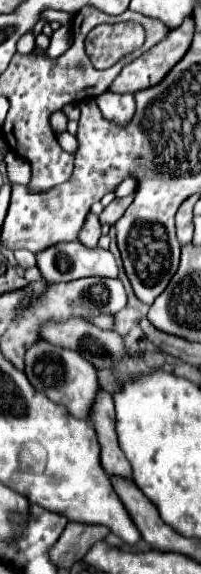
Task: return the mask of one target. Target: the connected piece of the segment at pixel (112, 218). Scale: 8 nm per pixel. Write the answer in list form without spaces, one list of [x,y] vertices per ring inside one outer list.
[[[129,195],[129,197],[123,197],[123,199],[113,199],[105,209],[103,209],[103,213],[99,215],[99,219],[101,219],[101,223],[105,225],[115,225],[117,223],[117,219],[125,213],[125,209],[129,207],[129,203],[133,201],[133,195]]]

